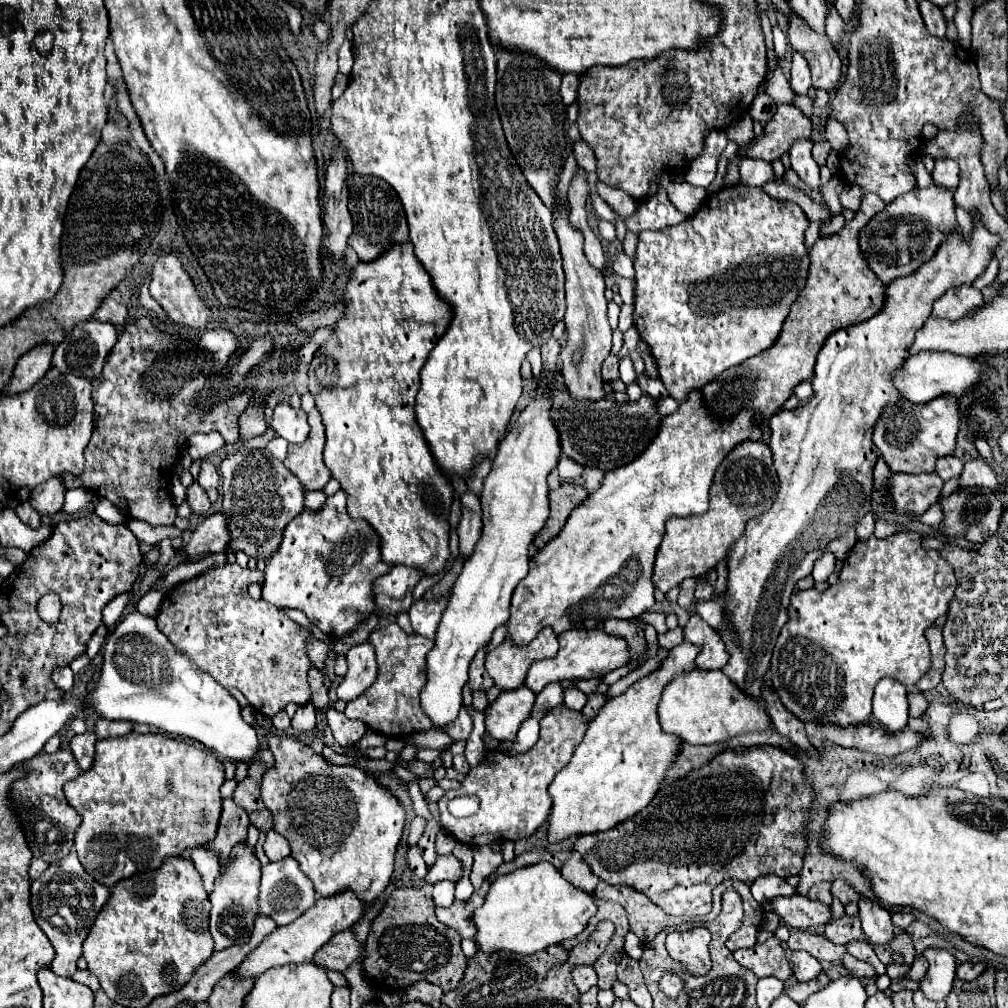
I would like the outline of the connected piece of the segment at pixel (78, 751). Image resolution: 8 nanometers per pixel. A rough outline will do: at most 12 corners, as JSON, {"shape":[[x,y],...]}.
{"shape":[[93,732],[73,736],[71,752],[83,772],[93,766]]}

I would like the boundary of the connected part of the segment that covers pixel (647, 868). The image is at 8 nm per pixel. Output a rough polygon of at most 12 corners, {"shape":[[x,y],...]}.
{"shape":[[725,750],[573,848],[671,916],[801,872],[811,780]]}

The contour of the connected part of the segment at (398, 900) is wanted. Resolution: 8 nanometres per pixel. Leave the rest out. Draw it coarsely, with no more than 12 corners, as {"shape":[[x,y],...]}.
{"shape":[[417,888],[391,892],[365,974],[443,992],[467,968],[461,936]]}

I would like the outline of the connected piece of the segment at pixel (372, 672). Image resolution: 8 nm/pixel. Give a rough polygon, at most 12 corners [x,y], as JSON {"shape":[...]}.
{"shape":[[369,642],[347,652],[349,670],[337,686],[337,698],[361,696],[377,678]]}

